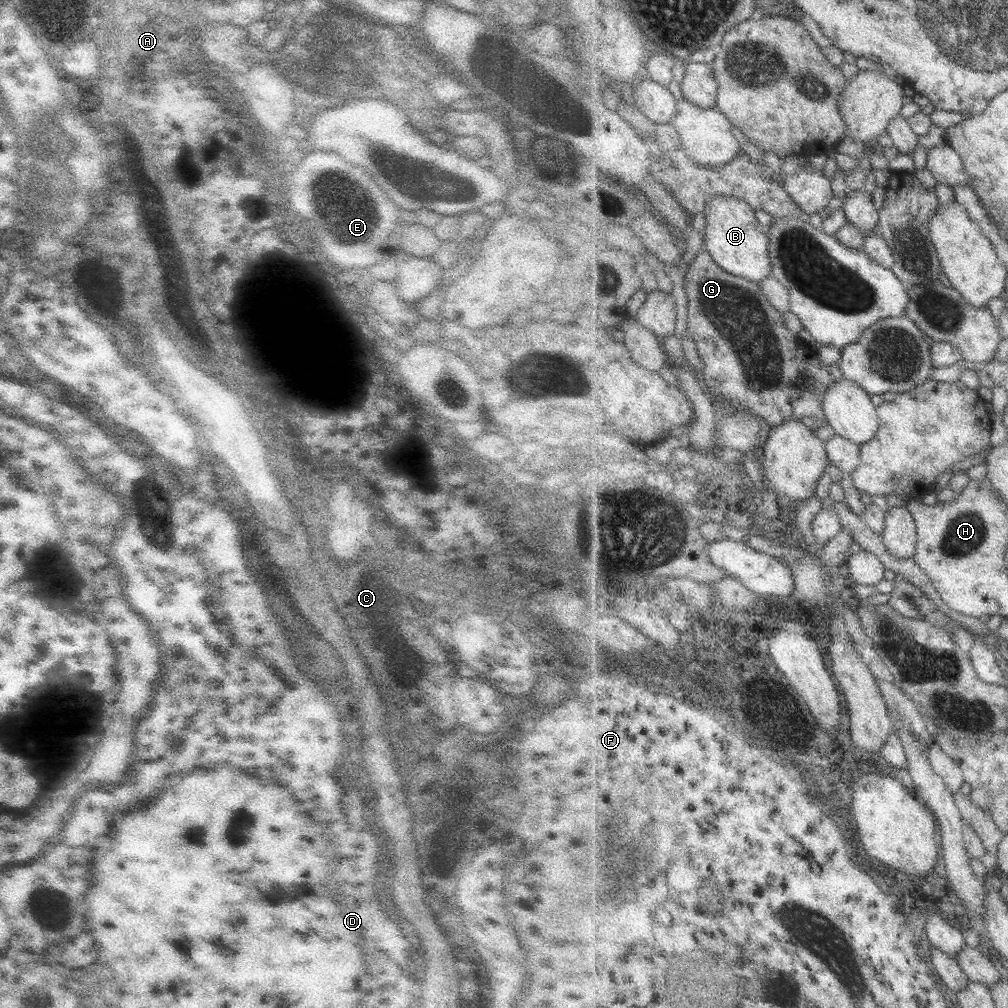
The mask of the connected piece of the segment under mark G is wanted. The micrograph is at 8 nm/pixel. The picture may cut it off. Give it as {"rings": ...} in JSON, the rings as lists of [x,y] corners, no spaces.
{"rings":[[[708,249],[699,250],[684,277],[690,299],[688,334],[696,342],[698,353],[705,363],[704,381],[713,399],[751,412],[766,420],[772,428],[792,420],[803,422],[813,429],[828,425],[824,399],[827,390],[843,379],[841,364],[825,365],[821,362],[818,345],[788,329],[783,312],[771,303],[763,288],[722,268]]]}

